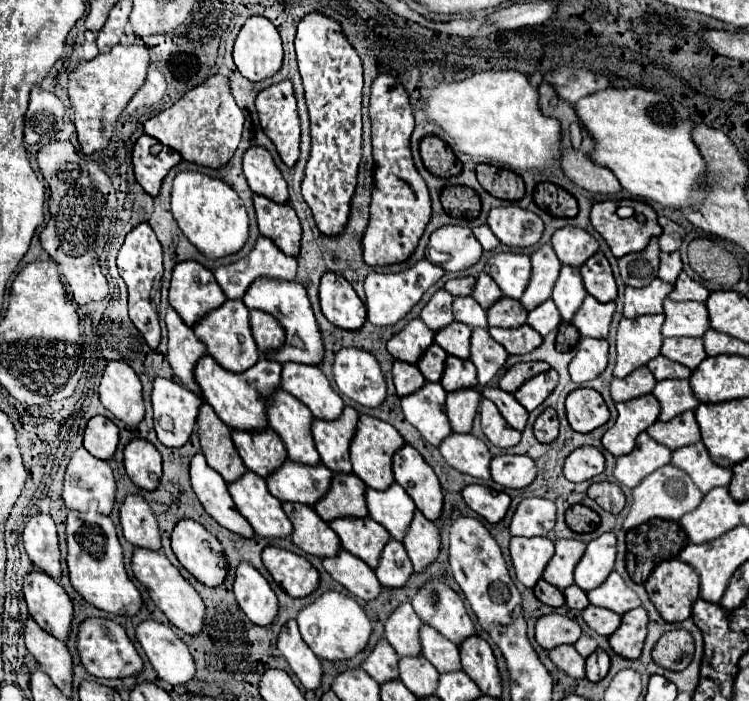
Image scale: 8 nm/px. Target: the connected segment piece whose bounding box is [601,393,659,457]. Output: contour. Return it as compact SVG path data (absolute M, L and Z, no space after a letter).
M649 393L625 403L617 403L615 407L619 417L615 425L605 431L601 443L613 457L621 457L631 453L637 435L657 421L659 401Z

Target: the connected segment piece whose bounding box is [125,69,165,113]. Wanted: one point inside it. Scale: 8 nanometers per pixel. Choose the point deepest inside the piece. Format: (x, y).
(153, 89)

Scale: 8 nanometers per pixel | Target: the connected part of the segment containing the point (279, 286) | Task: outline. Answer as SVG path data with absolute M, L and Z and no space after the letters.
M255 279L253 285L249 287L249 291L243 297L243 303L249 309L261 309L271 313L273 317L279 319L279 323L285 327L285 345L265 353L263 357L285 363L285 361L295 361L295 363L307 363L307 365L319 365L321 363L321 351L323 351L323 343L321 343L321 333L307 297L305 287L301 287L301 283L297 281L281 281L281 279Z

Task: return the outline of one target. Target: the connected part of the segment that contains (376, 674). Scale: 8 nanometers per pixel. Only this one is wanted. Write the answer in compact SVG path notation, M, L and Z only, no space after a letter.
M381 637L377 641L377 645L373 647L373 651L369 653L369 657L363 661L361 669L367 671L377 683L385 683L385 681L397 677L397 661L399 661L397 653Z

